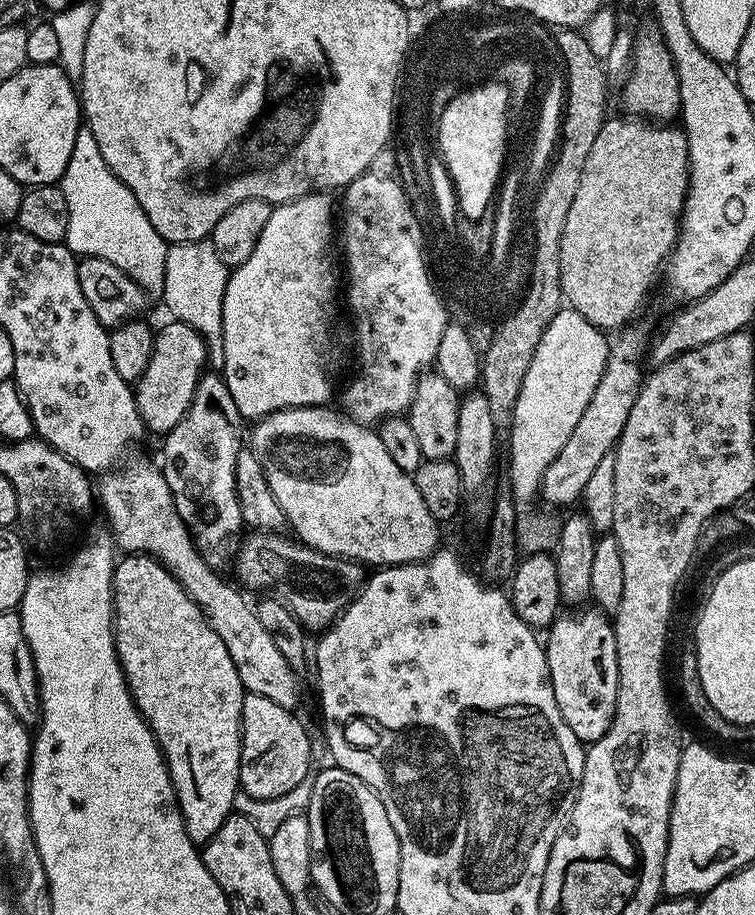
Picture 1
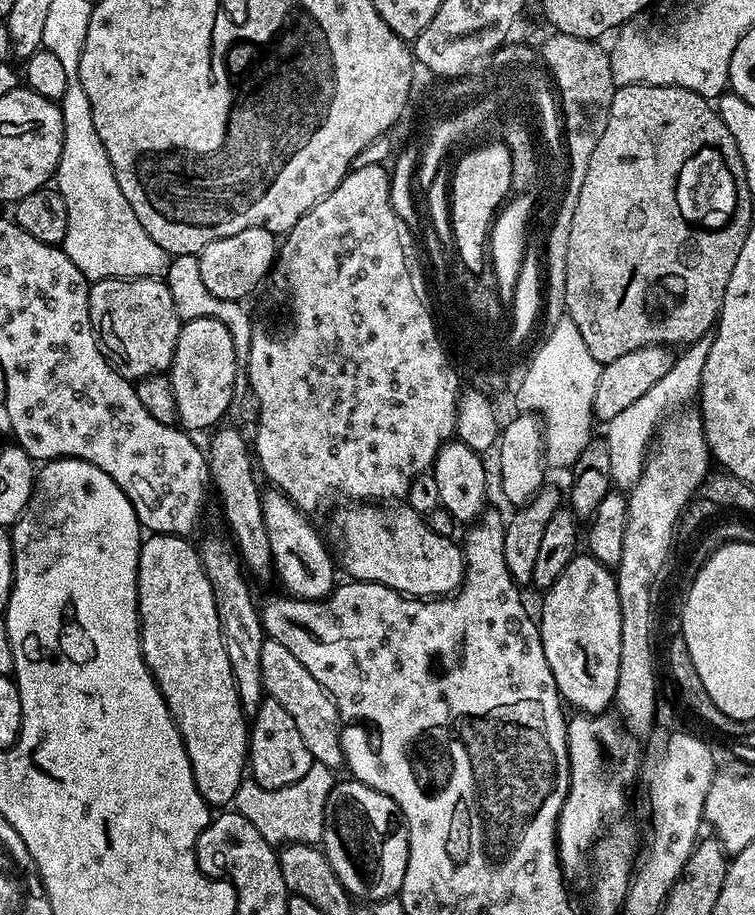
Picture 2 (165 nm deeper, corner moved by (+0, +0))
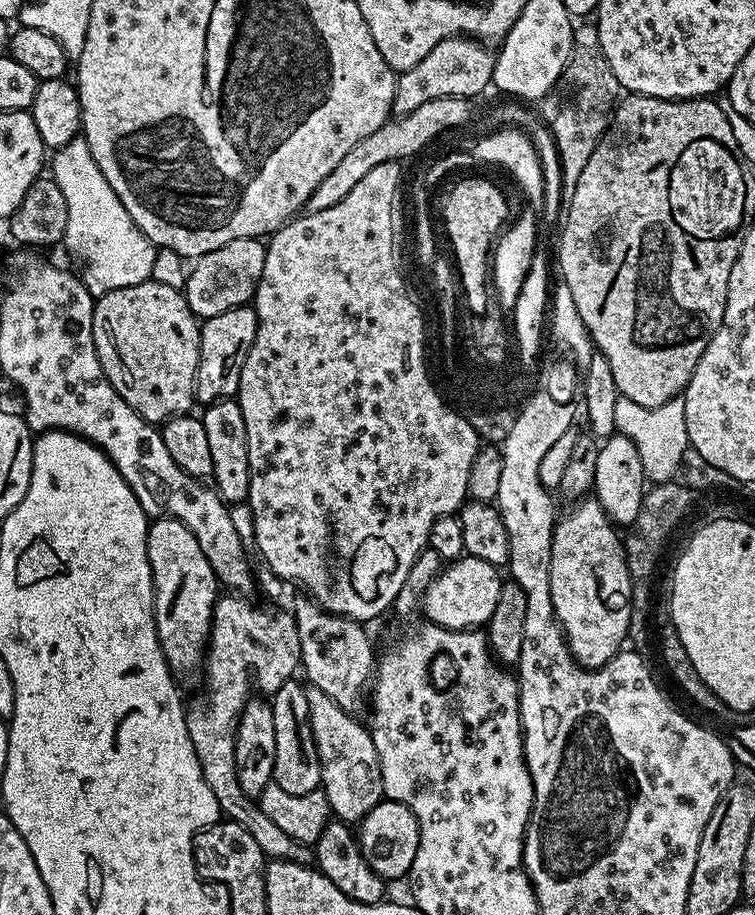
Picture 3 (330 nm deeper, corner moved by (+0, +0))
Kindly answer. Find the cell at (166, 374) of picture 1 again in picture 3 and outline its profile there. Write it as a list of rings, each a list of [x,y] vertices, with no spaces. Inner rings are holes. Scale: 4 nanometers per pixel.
[[[245,306],[226,310],[226,314],[218,314],[218,318],[205,320],[201,323],[200,334],[201,356],[198,358],[195,399],[199,403],[201,400],[201,405],[207,406],[216,400],[235,397],[239,393],[242,366],[256,337],[255,307]]]

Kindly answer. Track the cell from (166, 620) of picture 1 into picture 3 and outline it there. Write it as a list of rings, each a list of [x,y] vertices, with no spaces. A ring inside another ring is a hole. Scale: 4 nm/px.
[[[169,516],[153,519],[148,525],[148,561],[154,593],[152,609],[156,615],[156,633],[160,639],[162,654],[173,673],[192,672],[195,668],[197,671],[204,663],[208,631],[212,628],[212,610],[218,599],[218,581],[214,570],[210,562],[206,562],[206,554],[202,554],[198,538],[190,534],[186,525]]]

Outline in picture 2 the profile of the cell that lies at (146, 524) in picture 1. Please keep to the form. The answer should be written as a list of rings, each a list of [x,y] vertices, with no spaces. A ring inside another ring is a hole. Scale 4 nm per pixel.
[[[265,639],[262,646],[262,682],[265,693],[271,699],[282,702],[290,718],[294,718],[298,731],[302,733],[302,742],[306,742],[306,750],[310,750],[313,761],[333,770],[343,769],[344,751],[340,745],[342,721],[336,701],[316,681],[314,674],[310,674],[310,670],[306,670],[306,666],[302,666],[302,662],[298,662],[298,658],[294,658],[294,654],[282,646],[282,642]]]

